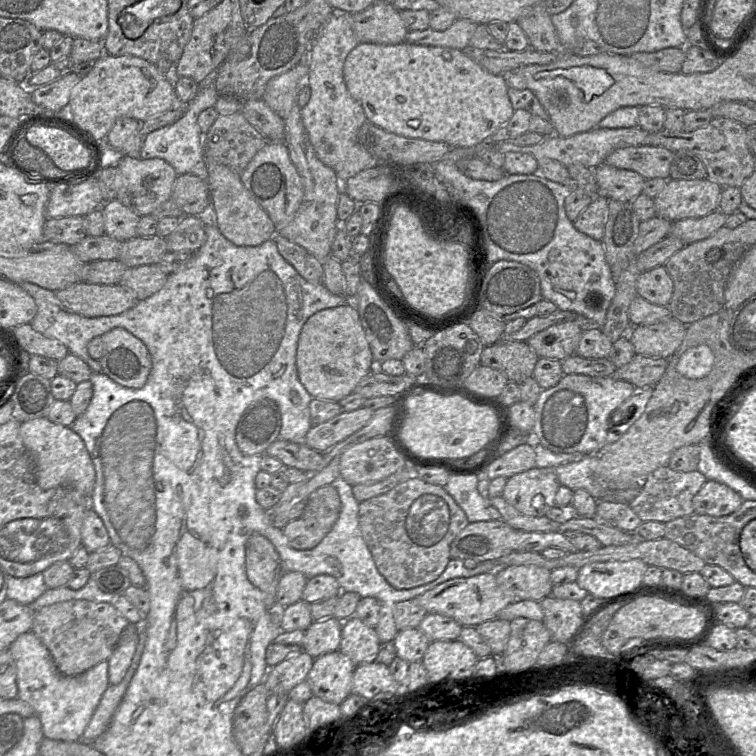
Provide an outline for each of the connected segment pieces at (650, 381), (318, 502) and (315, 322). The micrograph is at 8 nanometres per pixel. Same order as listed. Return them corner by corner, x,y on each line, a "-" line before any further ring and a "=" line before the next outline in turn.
635,354
628,364
617,368
613,376
631,383
637,389
653,387
663,376
667,366
668,359
=
333,485
313,491
306,498
302,515
283,527
289,545
297,550
312,549
330,532
338,519
341,500
=
354,300
313,314
300,332
296,367
300,382
313,399
339,402
376,367

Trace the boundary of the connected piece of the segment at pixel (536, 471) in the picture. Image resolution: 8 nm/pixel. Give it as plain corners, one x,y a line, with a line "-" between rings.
534,467
508,478
502,497
522,514
543,516
556,505
559,486
555,467

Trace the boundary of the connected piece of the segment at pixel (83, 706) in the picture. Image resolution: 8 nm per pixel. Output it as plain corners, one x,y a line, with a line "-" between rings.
32,631
21,634
8,650
16,663
18,698
33,708
41,721
44,737
67,742
80,740
109,686
108,660
99,662
83,674
64,676

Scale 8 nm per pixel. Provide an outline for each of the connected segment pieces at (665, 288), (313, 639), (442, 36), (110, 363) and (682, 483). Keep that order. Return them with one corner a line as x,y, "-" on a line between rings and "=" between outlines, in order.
664,265
642,272
636,281
637,295
655,305
668,306
673,291
673,280
=
336,617
313,621
305,630
304,651
319,657
340,647
343,621
=
457,19
447,30
436,31
430,28
421,31
409,31
404,42
415,45
441,46
463,50
469,45
470,38
478,24
=
121,327
113,328
100,337
104,344
104,354
98,360
102,373
121,386
142,388
152,368
146,345
=
668,466
651,472
642,482
639,494
629,503
642,522
658,521
667,523
678,517
694,513
692,499
707,478
698,470
680,472

